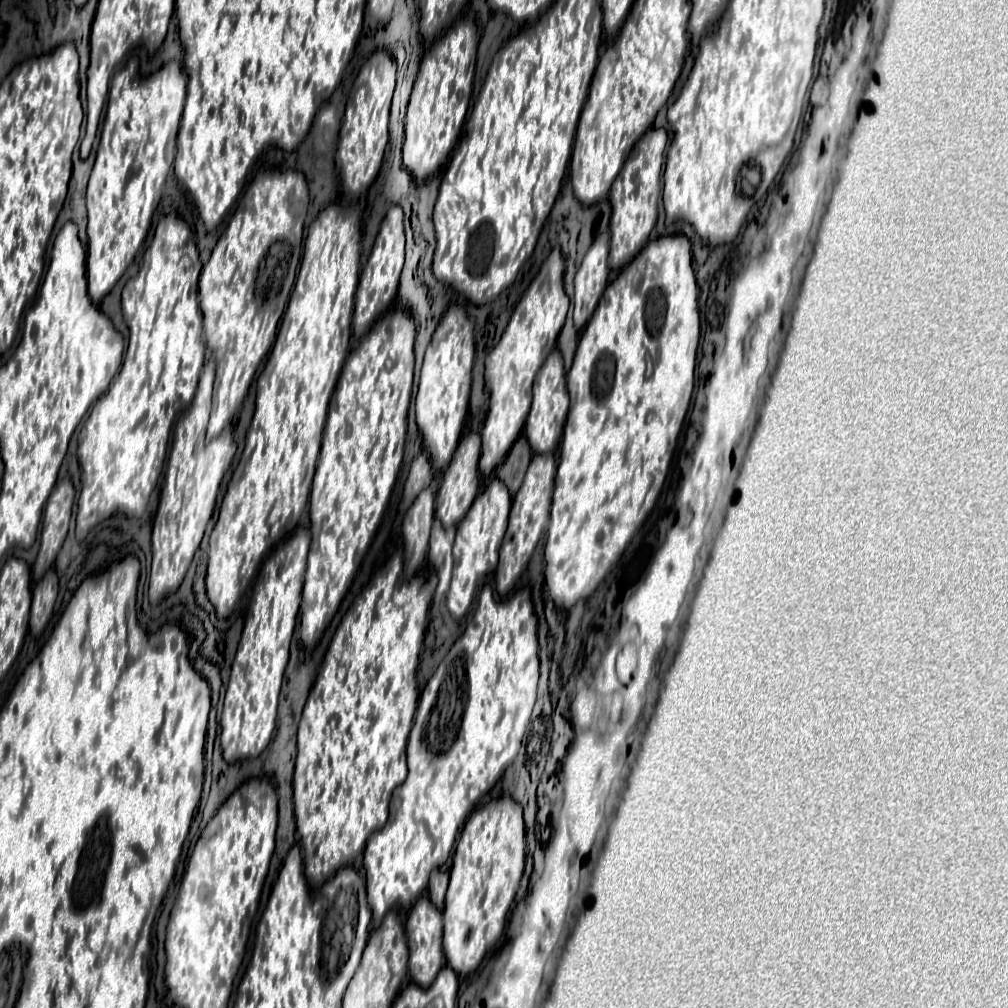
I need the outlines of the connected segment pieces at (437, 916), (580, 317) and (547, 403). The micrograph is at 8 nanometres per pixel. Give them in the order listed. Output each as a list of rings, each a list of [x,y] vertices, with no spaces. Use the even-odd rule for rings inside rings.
[[[424,895],[408,913],[406,921],[406,937],[408,937],[408,949],[410,949],[410,961],[408,971],[410,977],[424,989],[436,979],[438,971],[444,965],[444,951],[442,951],[442,911],[436,909],[430,899]]]
[[[602,233],[594,239],[582,265],[574,277],[574,325],[582,329],[594,313],[598,299],[608,285],[608,241],[610,233]]]
[[[554,349],[544,365],[540,367],[540,373],[536,375],[534,381],[534,391],[532,391],[532,407],[524,425],[524,435],[532,447],[534,453],[548,453],[554,451],[560,443],[566,413],[568,413],[570,399],[568,389],[566,389],[566,377],[564,377],[564,367],[562,367],[562,355],[558,349]]]

